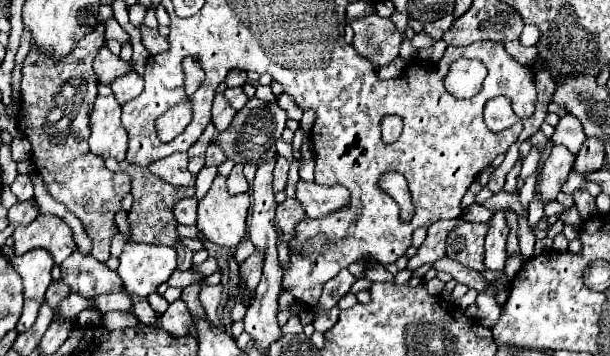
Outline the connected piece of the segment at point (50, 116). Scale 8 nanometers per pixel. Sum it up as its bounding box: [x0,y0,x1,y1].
[18,23,130,263]

